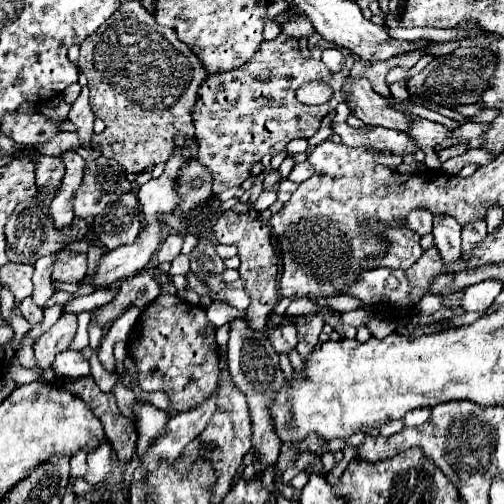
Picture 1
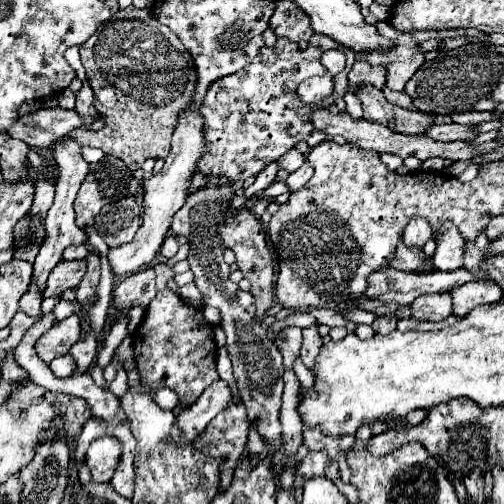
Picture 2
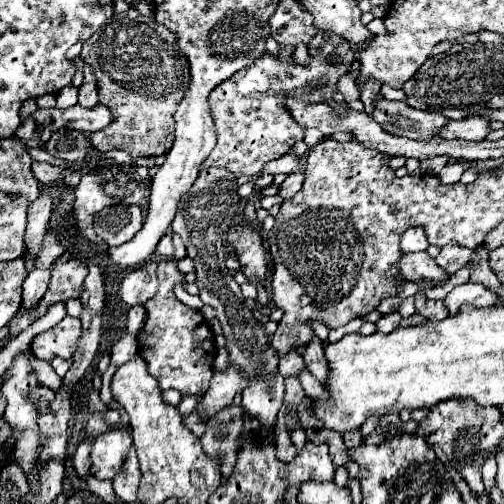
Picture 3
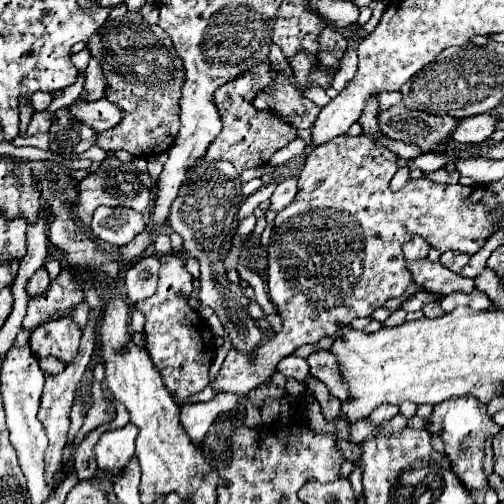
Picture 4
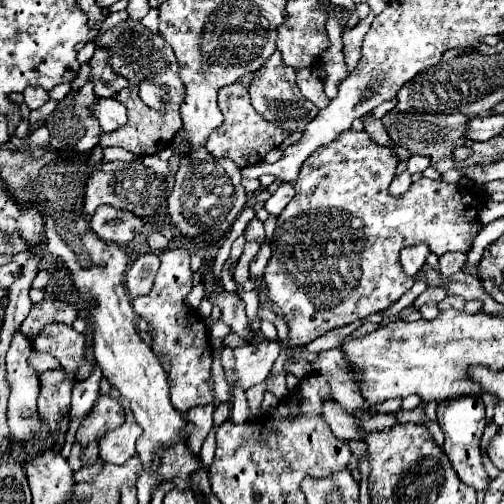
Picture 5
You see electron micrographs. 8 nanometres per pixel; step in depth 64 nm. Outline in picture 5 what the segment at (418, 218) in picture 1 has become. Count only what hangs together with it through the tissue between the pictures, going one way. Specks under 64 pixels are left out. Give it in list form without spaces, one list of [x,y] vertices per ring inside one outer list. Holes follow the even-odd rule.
[[[412,244],[412,246],[404,248],[400,252],[400,264],[402,264],[404,272],[410,276],[416,276],[416,272],[424,266],[428,254],[430,254],[428,244]]]

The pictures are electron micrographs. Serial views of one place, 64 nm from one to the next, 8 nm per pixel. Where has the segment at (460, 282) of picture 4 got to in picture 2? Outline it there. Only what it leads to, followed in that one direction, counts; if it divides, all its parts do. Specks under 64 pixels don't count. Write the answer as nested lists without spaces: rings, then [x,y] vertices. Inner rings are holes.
[[[400,238],[400,244],[396,246],[396,256],[390,266],[406,272],[416,272],[424,264],[424,260],[426,260],[426,254],[420,248],[408,248]]]

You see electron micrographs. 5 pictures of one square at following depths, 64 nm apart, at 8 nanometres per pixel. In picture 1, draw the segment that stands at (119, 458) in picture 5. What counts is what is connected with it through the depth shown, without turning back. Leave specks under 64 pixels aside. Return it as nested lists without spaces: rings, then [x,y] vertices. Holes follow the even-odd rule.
[[[110,442],[100,444],[94,452],[88,454],[88,472],[86,472],[84,480],[90,486],[96,486],[114,468],[116,468],[116,464],[112,462],[112,446],[110,446]]]

